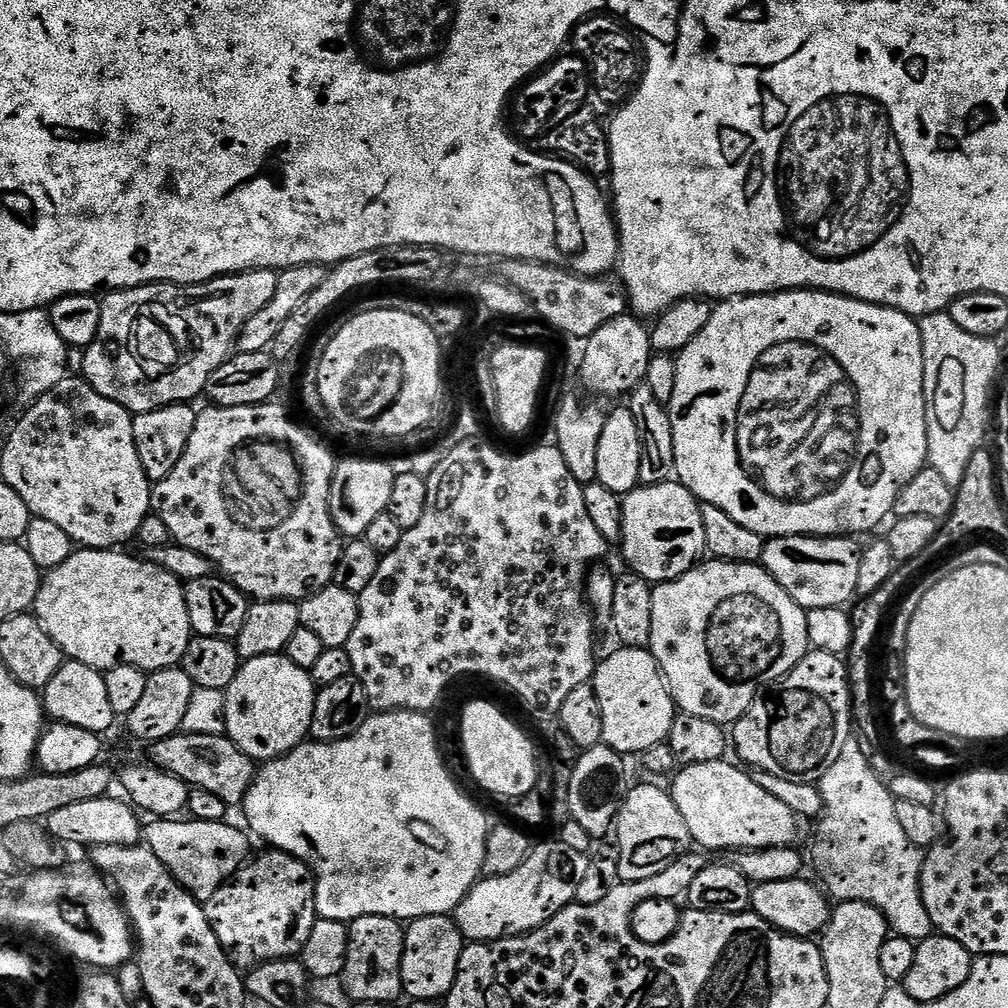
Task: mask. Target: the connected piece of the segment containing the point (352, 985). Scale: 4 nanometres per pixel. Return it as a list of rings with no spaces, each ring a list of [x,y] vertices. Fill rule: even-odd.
[[[363,916],[351,921],[348,929],[348,957],[342,977],[353,1001],[364,1004],[388,1004],[401,999],[402,950],[405,925],[389,916]]]

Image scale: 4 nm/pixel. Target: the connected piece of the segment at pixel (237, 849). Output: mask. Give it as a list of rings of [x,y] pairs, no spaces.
[[[153,819],[152,825],[143,829],[142,836],[146,846],[167,866],[172,877],[191,896],[195,896],[201,902],[207,902],[222,885],[227,884],[249,863],[248,851],[252,848],[251,842],[248,841],[249,833],[243,827],[235,828],[232,822],[184,819]]]

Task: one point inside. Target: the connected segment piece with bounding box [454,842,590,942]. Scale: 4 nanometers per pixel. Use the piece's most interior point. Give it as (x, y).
(497, 906)

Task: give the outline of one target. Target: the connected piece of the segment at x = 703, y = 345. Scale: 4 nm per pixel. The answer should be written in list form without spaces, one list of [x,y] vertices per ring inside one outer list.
[[[797,290],[794,292],[774,292],[767,296],[735,296],[732,300],[721,300],[713,307],[710,322],[686,345],[676,356],[676,381],[674,398],[667,404],[670,426],[674,430],[674,462],[676,463],[676,480],[686,485],[701,505],[718,506],[718,510],[730,514],[738,526],[754,530],[754,534],[771,538],[774,536],[819,536],[821,538],[852,538],[855,532],[868,532],[876,528],[889,515],[893,515],[898,494],[928,464],[928,403],[924,397],[924,351],[920,337],[920,325],[905,312],[899,312],[886,306],[855,300],[849,296],[838,296],[834,292],[817,292],[815,290]]]

